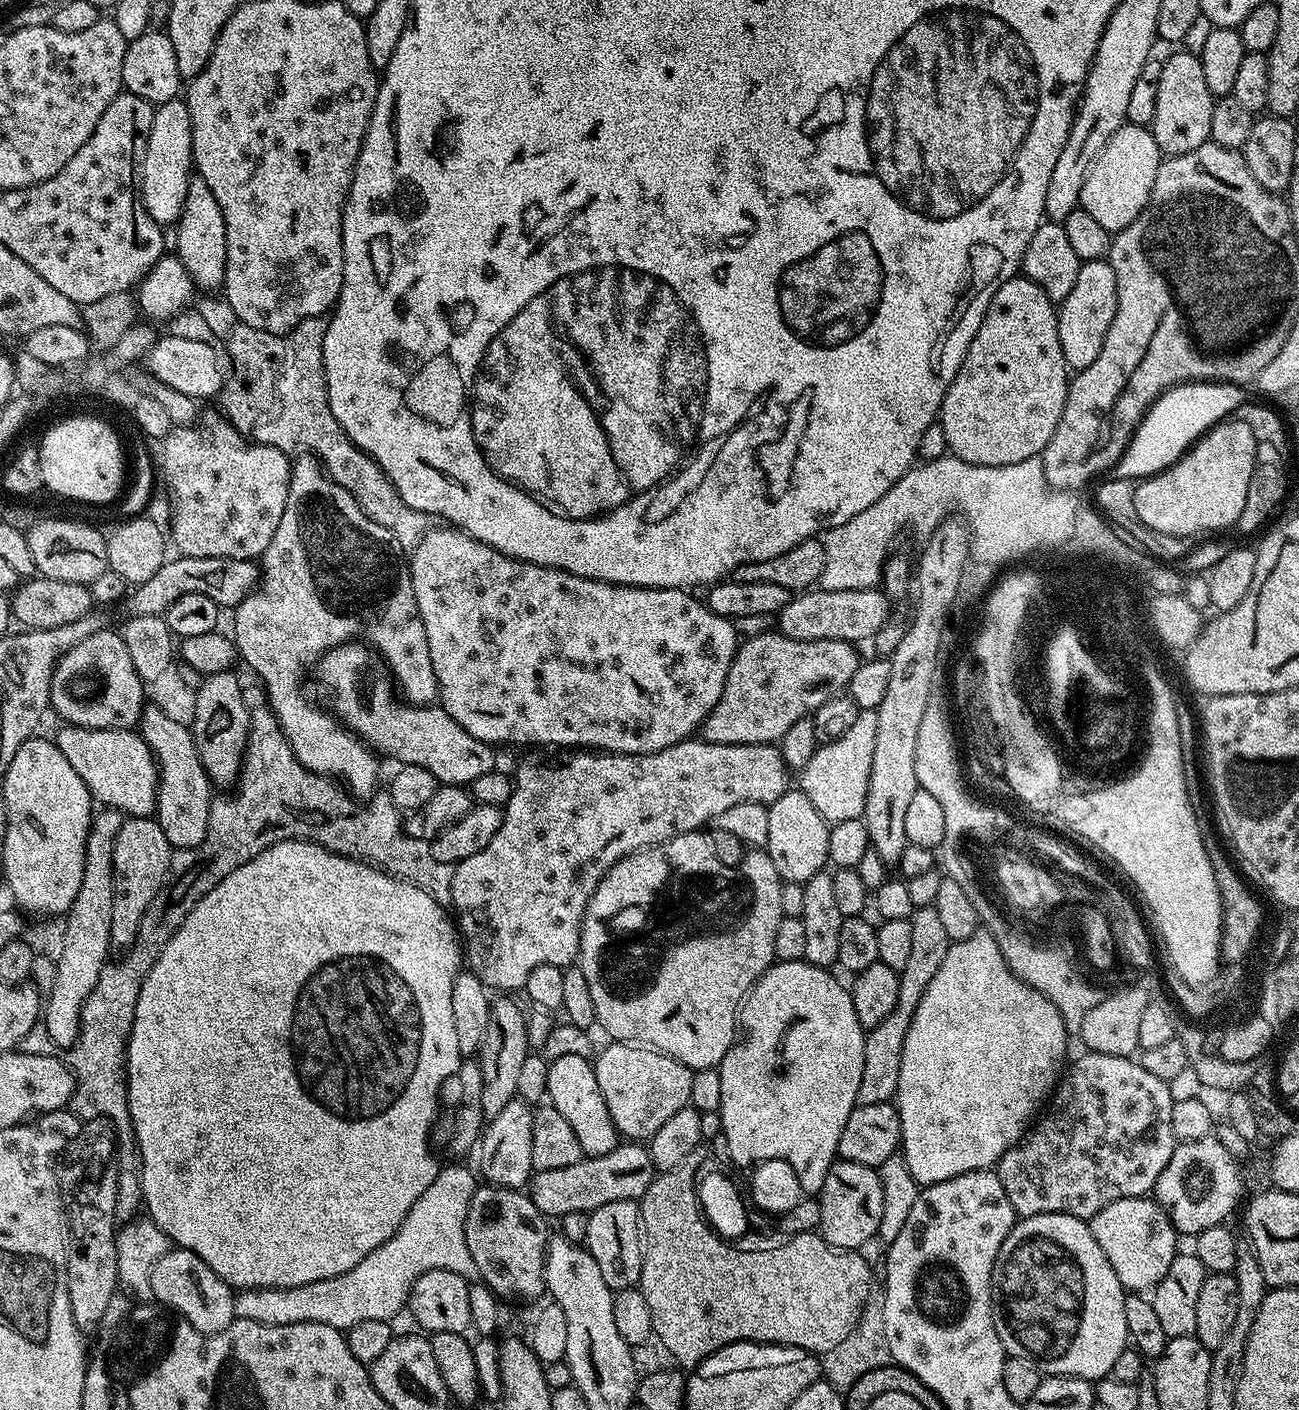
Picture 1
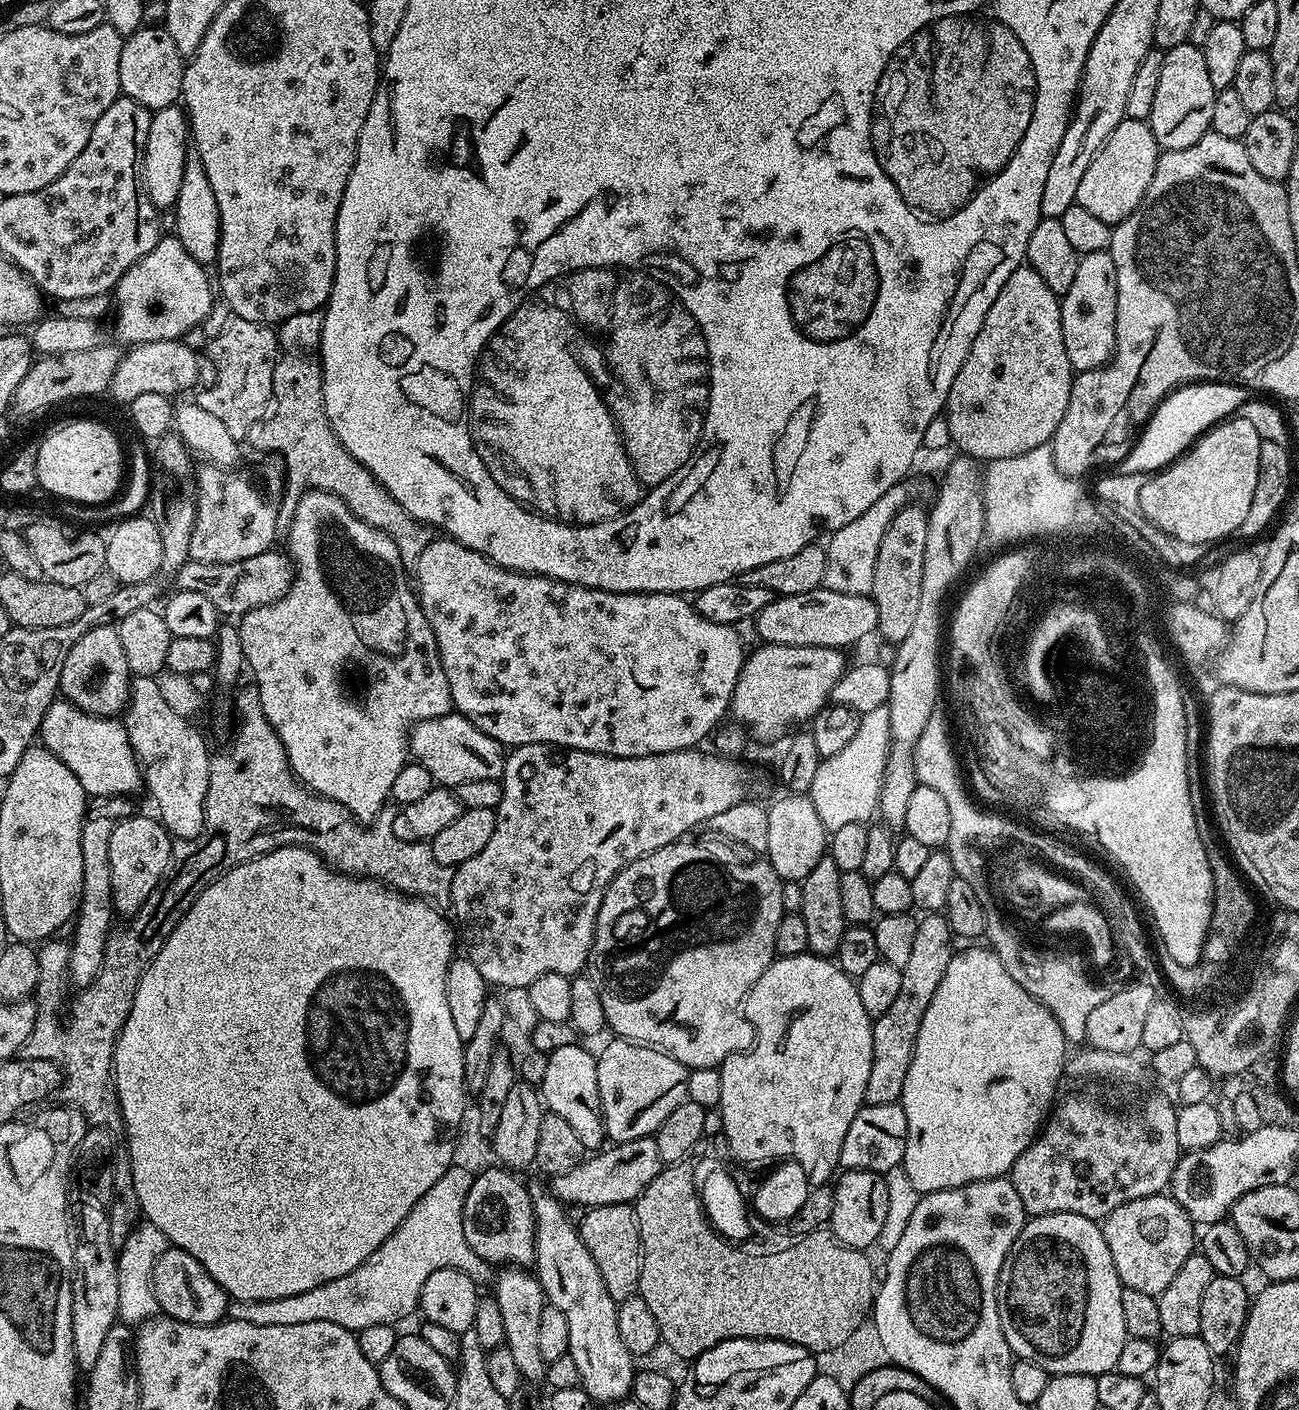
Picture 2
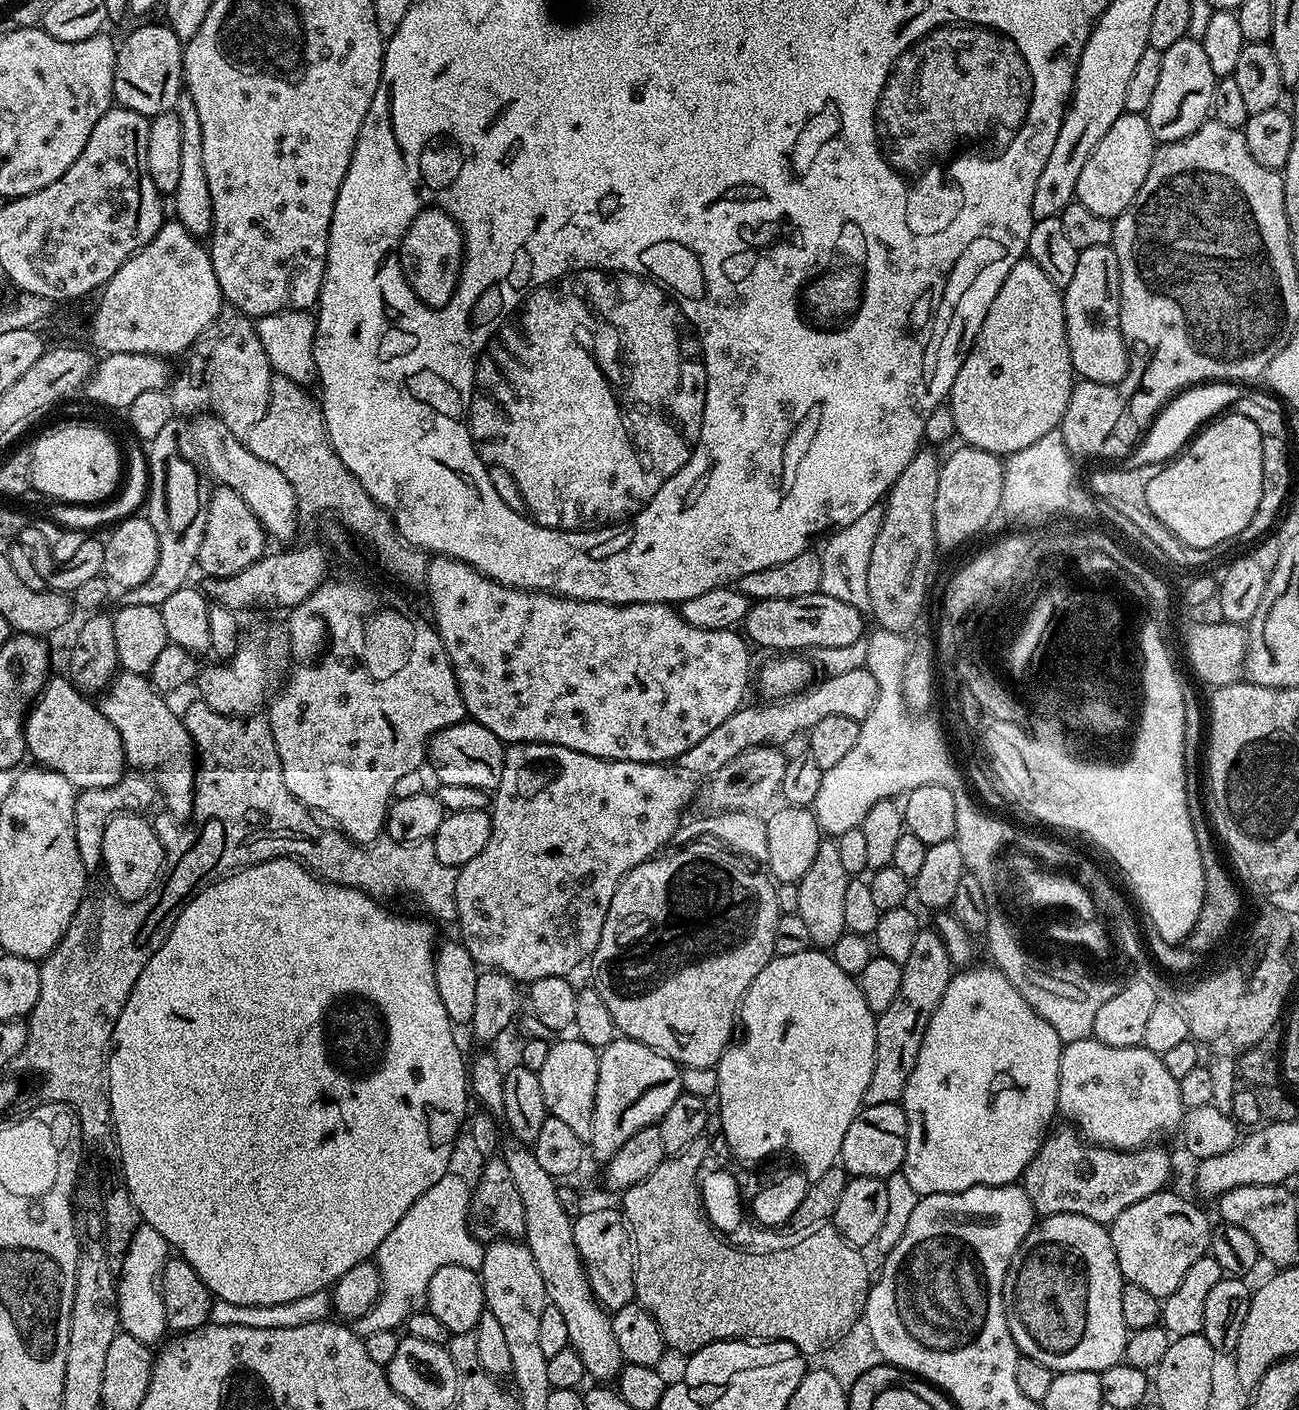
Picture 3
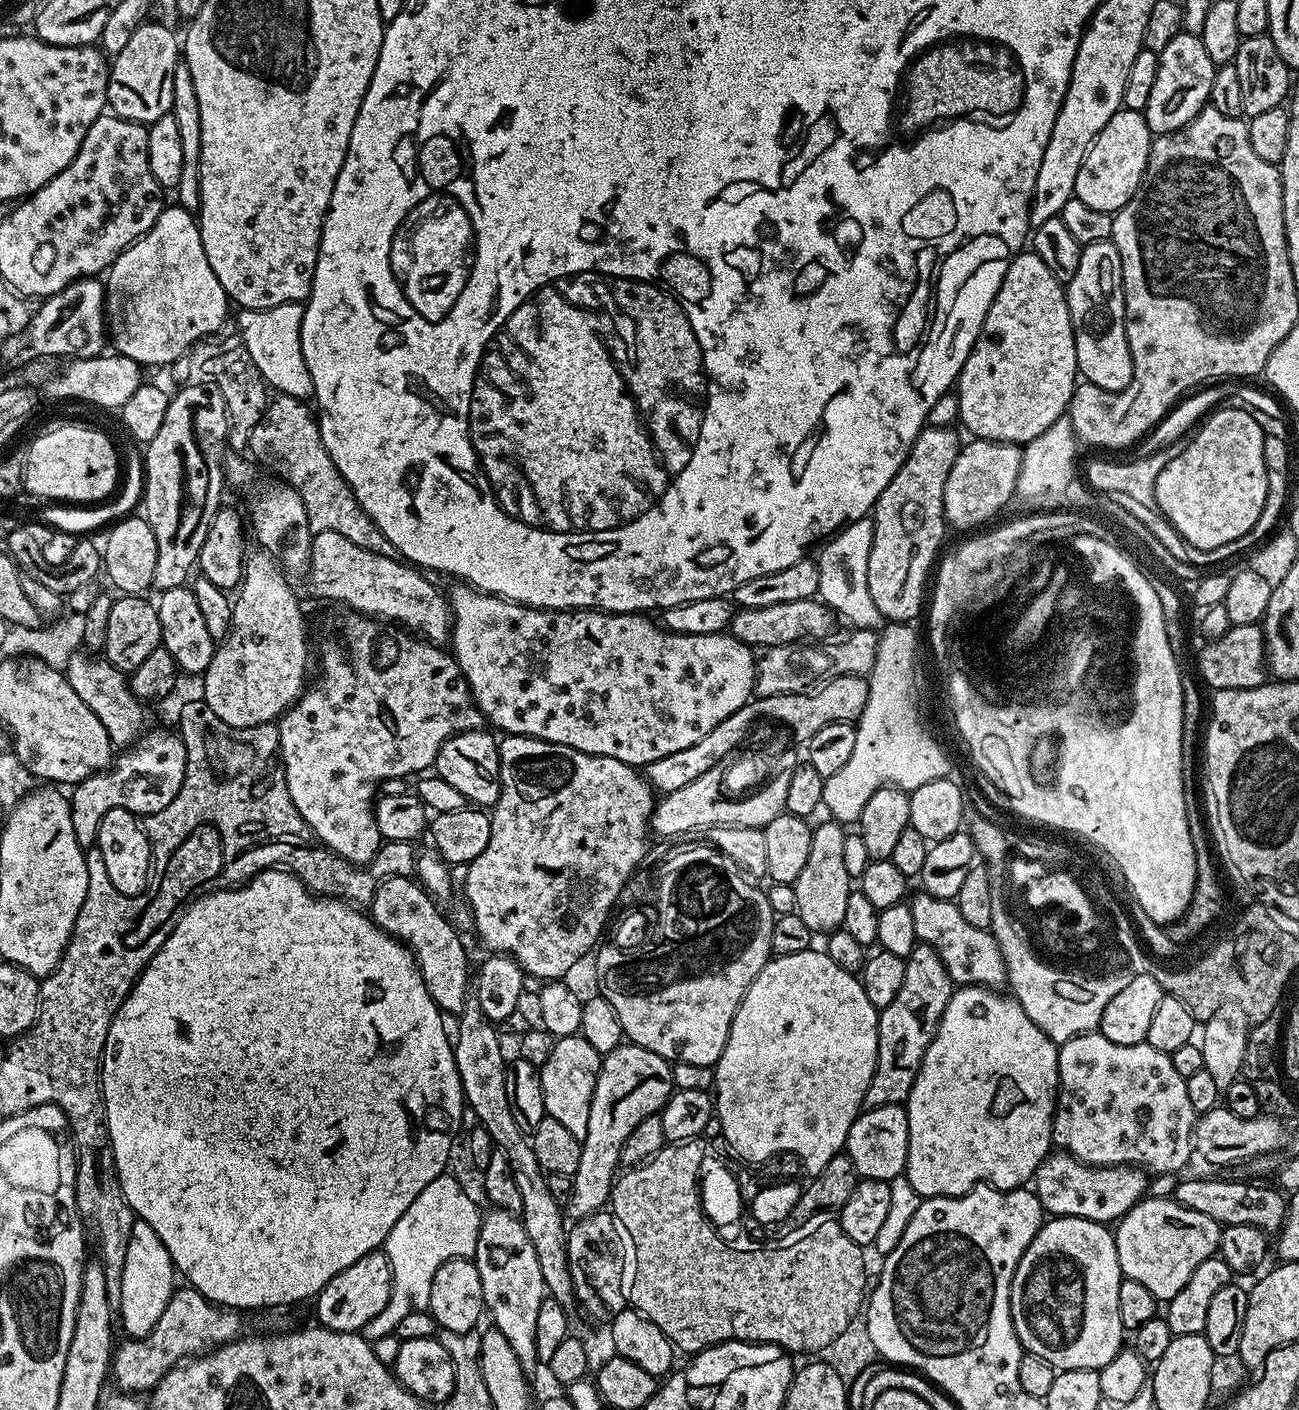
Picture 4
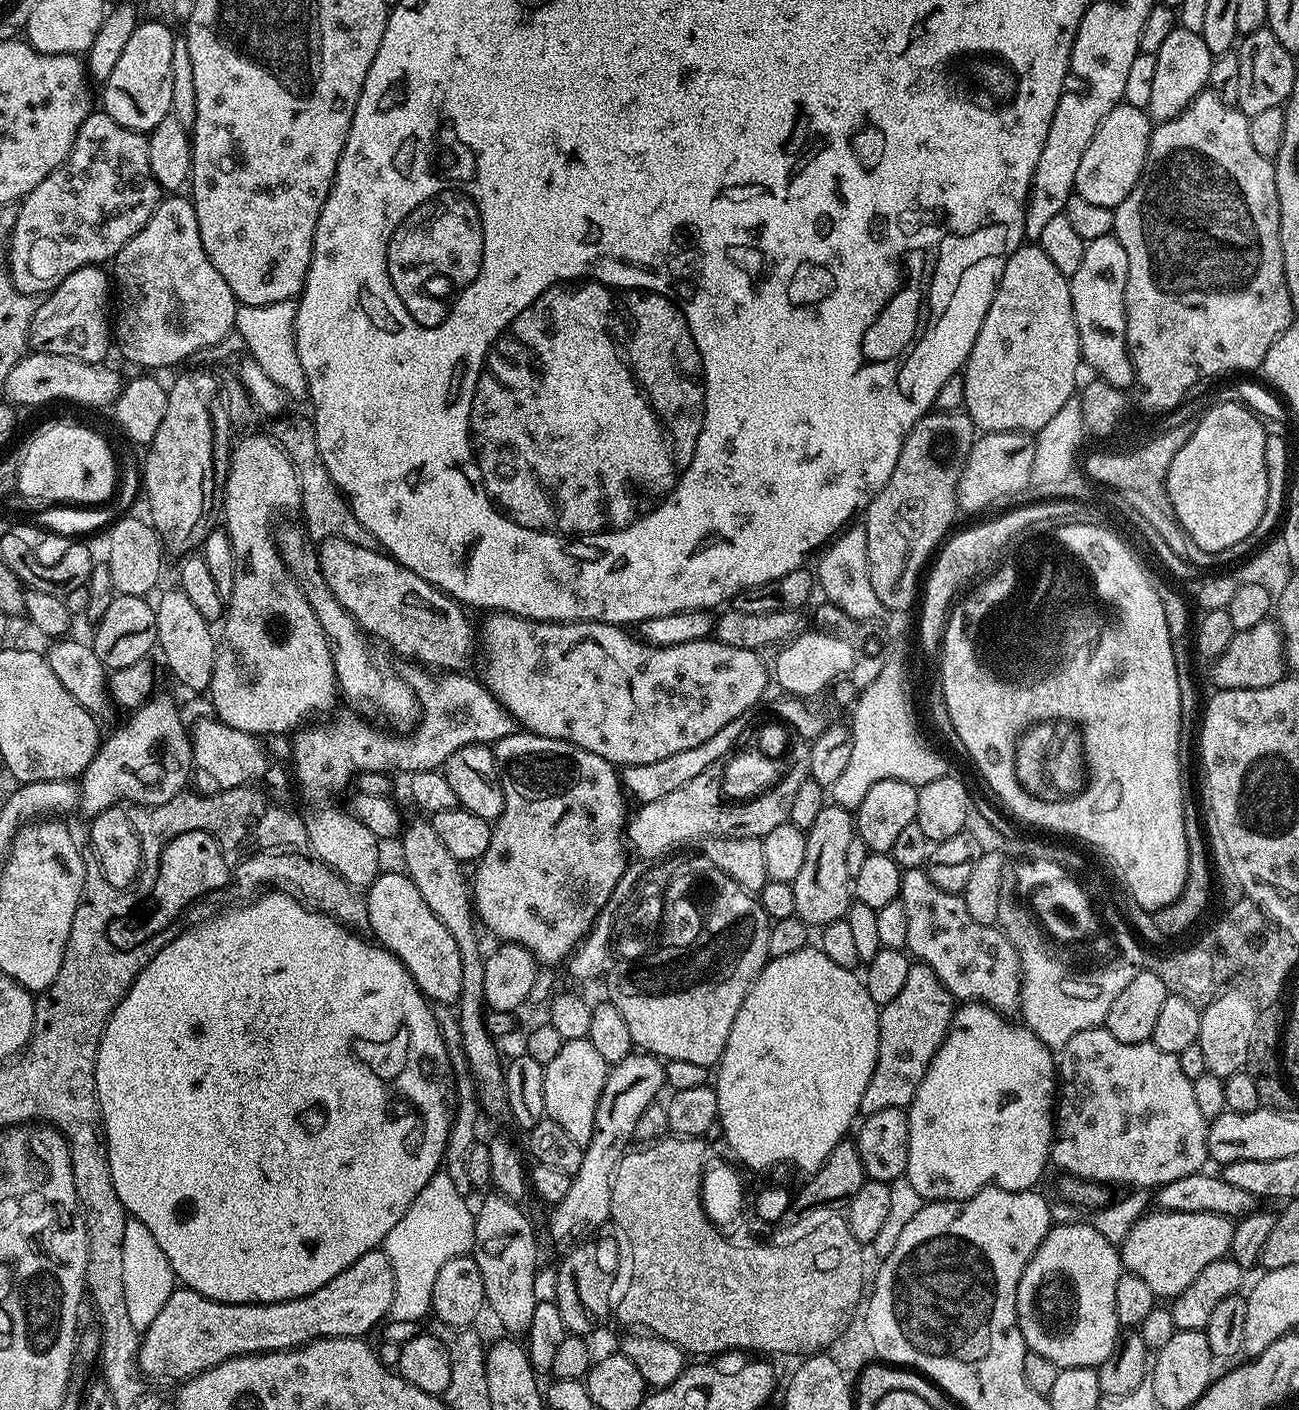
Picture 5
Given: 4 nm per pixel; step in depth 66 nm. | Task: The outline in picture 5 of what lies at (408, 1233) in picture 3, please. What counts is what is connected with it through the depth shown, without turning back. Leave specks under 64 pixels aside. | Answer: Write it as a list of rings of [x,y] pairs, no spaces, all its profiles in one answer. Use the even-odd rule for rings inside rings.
[[[444,1170],[436,1172],[430,1182],[422,1186],[422,1194],[410,1202],[410,1210],[406,1210],[398,1226],[390,1230],[382,1245],[394,1270],[394,1302],[388,1311],[388,1320],[423,1321],[423,1316],[427,1317],[432,1311],[438,1270],[442,1270],[450,1258],[467,1256],[473,1251],[476,1218],[467,1209],[465,1197]]]

